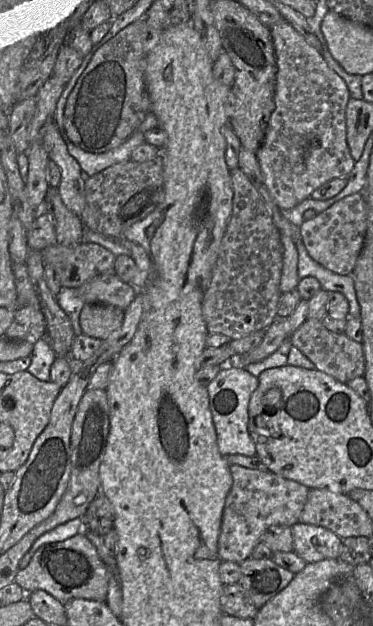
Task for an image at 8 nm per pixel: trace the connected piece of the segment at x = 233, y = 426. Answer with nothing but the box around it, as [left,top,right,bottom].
[206,364,257,456]

